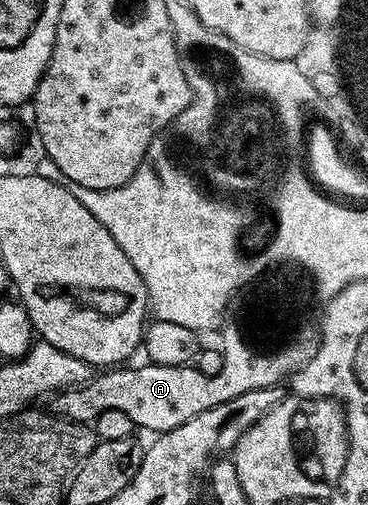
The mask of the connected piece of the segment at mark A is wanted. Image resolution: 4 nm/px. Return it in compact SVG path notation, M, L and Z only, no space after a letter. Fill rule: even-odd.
M220 332L220 342L224 358L220 374L209 376L200 374L196 366L164 366L151 362L143 362L139 368L118 366L103 371L106 372L103 376L95 375L81 387L59 392L52 400L53 411L65 420L89 425L100 414L104 414L104 410L120 410L132 418L135 426L147 428L150 434L171 432L176 426L184 426L184 422L196 418L196 414L212 410L212 406L220 406L232 398L240 398L240 394L248 394L248 390L281 385L292 370L301 368L309 360L312 351L312 348L294 348L294 352L286 352L286 356L258 360L254 352L246 352L246 348L242 348L242 340L238 340L234 332Z

